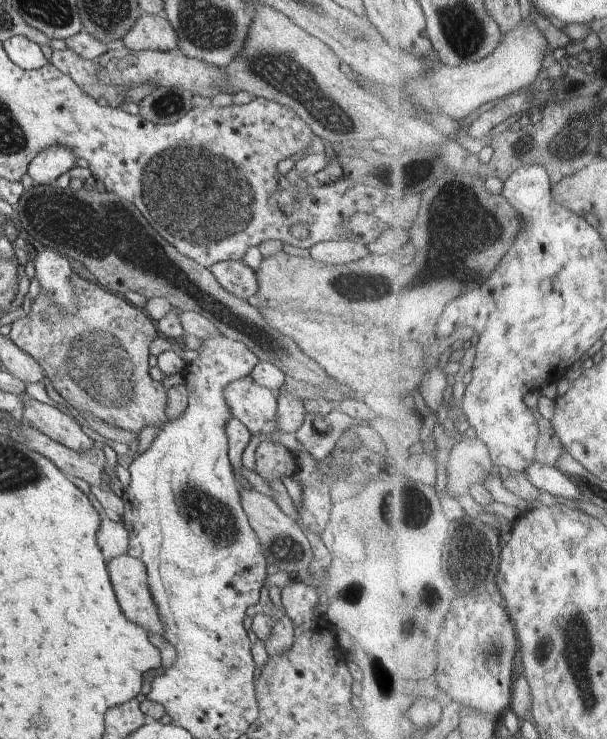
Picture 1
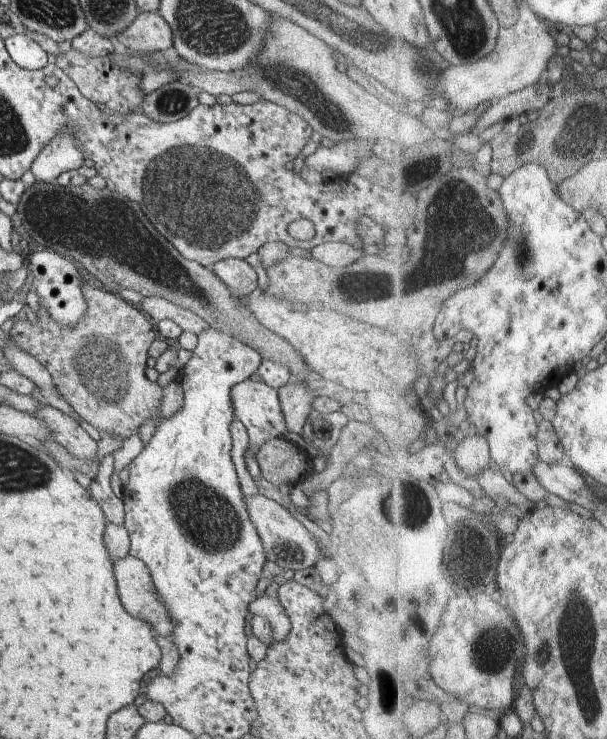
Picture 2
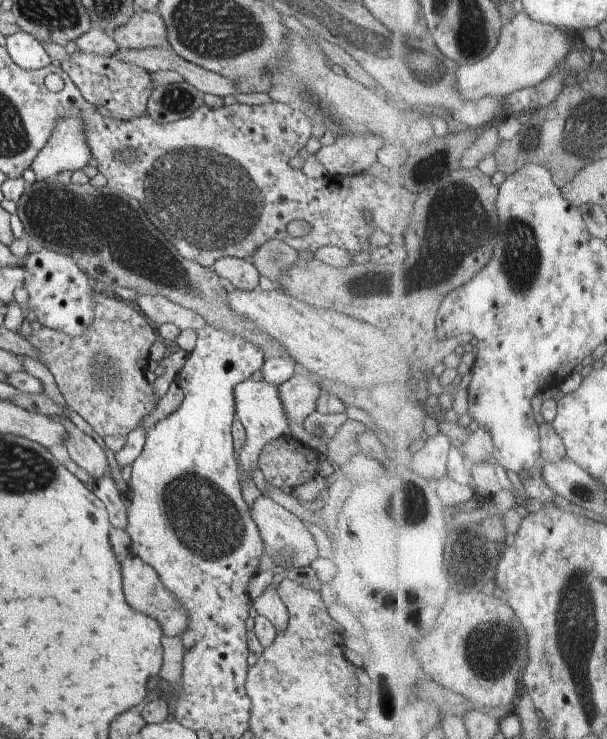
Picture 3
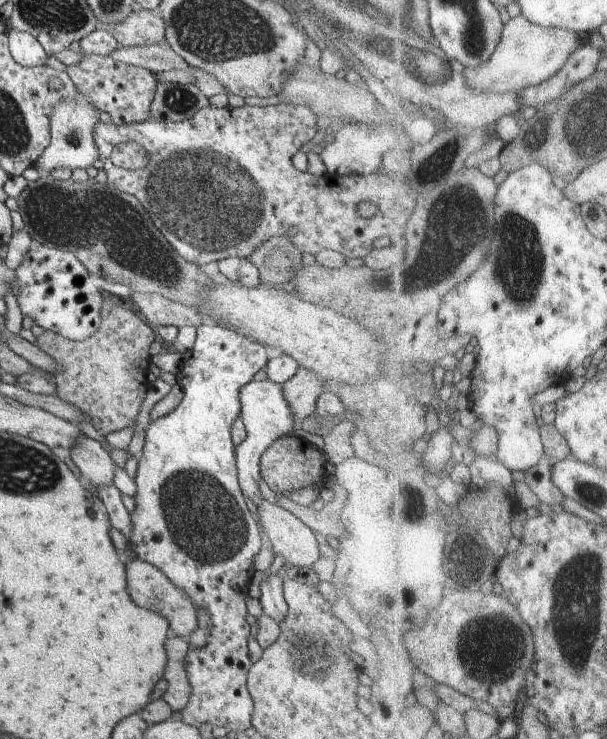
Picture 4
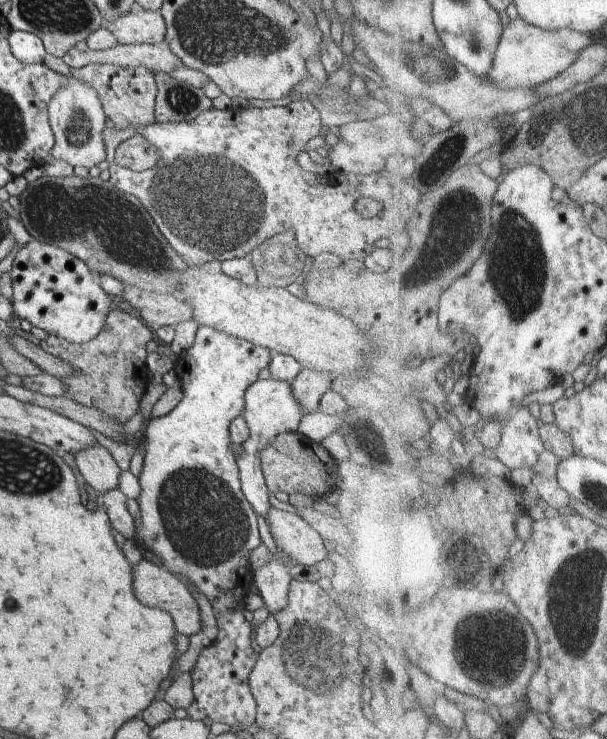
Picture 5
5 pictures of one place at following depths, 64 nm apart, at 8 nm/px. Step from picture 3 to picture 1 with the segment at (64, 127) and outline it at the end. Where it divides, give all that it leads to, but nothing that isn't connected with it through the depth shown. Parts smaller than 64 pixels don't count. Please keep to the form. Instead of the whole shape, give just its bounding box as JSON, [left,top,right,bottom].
[27,144,76,186]

